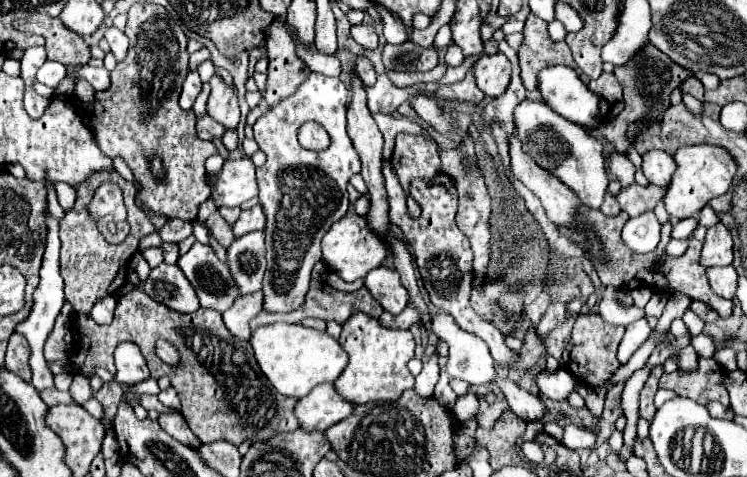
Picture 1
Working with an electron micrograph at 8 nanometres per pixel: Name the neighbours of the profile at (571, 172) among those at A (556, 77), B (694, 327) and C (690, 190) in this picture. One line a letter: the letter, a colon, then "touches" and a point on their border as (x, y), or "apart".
A: touches (562, 115)
B: apart
C: apart

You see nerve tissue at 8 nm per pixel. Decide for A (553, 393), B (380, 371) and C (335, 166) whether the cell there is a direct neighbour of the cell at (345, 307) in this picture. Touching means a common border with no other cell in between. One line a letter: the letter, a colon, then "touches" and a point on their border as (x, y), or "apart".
A: apart
B: touches (360, 312)
C: touches (295, 308)

